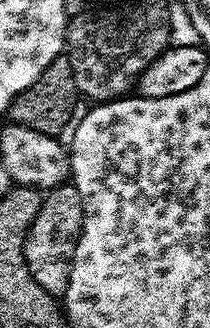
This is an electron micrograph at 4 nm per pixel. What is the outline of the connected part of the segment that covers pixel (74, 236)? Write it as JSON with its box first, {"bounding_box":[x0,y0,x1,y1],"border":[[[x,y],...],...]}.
{"bounding_box":[22,183,81,299],"border":[[[73,183],[57,185],[43,196],[40,211],[36,211],[36,219],[32,219],[22,248],[32,279],[36,279],[36,283],[40,283],[40,287],[44,287],[44,291],[48,291],[55,299],[61,298],[66,292],[72,255],[76,251],[76,243],[81,234],[80,191],[76,191]]]}

